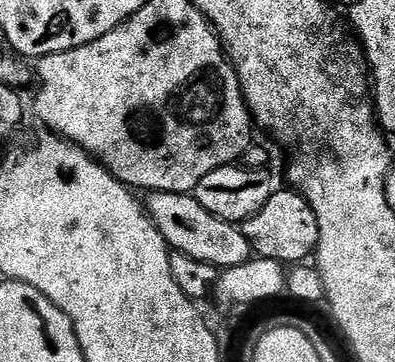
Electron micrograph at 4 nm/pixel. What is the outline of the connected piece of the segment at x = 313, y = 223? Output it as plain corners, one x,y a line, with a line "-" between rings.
289,187
284,188
278,188
273,192
271,199
267,199
267,203
263,203
263,207
255,211
255,215
240,222
240,227
258,258
275,259
286,267
292,267
308,262
316,254
319,243
319,219
315,219
315,211
302,193

